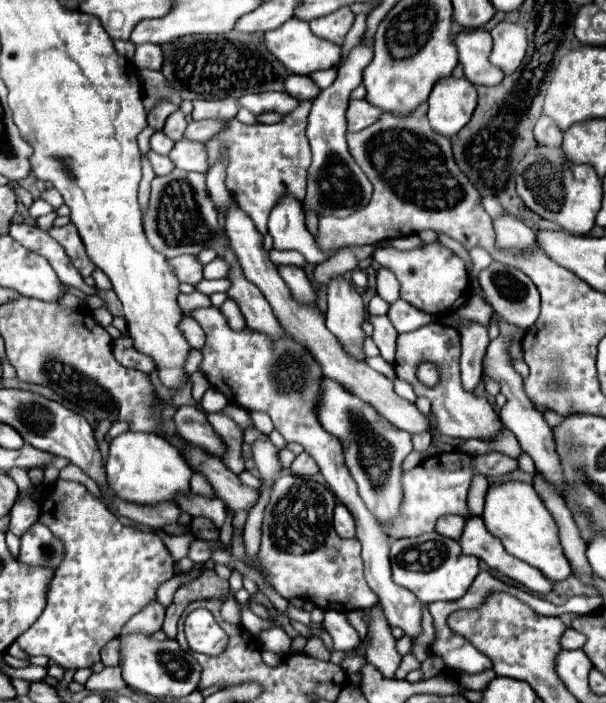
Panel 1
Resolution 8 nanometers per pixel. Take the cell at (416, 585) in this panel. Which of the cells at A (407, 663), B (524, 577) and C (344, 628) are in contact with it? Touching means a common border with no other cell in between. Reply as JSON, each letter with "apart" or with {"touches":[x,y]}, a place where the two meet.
{"A":"apart","B":{"touches":[465,553]},"C":"apart"}

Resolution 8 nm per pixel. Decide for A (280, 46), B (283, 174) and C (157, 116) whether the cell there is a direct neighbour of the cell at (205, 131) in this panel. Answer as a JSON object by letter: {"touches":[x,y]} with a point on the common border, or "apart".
{"A":"apart","B":{"touches":[215,133]},"C":"apart"}

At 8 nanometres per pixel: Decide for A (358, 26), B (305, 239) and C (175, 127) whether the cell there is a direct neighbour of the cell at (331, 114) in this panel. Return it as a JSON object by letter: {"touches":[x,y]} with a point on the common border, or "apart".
{"A":{"touches":[348,53]},"B":{"touches":[302,209]},"C":"apart"}

